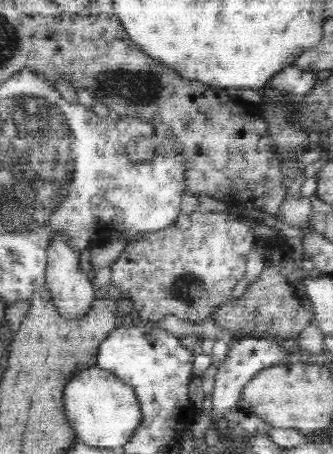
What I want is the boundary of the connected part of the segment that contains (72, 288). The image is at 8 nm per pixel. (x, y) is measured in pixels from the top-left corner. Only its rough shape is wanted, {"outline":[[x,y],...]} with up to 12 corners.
{"outline":[[56,239],[47,252],[43,288],[60,317],[79,321],[95,289],[79,255]]}

